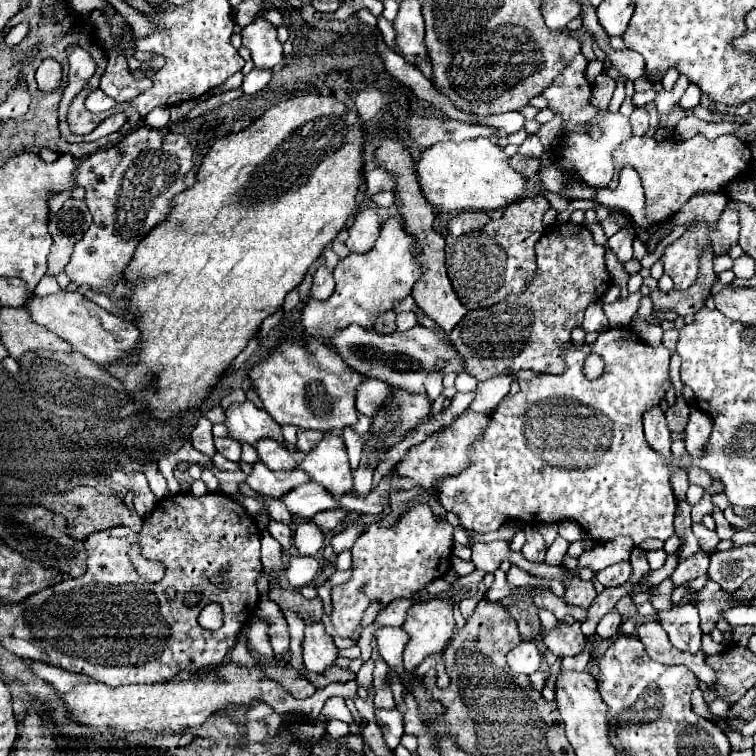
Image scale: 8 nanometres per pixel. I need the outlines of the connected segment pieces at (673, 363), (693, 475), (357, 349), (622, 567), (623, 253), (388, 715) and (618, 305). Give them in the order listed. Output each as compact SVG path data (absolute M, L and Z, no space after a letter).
M672 352L670 358L670 380L674 384L676 395L682 394L683 383L680 378L680 356Z
M690 468L688 470L688 478L690 478L692 484L698 484L702 488L710 488L712 486L712 478L704 470L700 470L700 468Z
M352 324L342 332L336 332L336 336L328 340L328 344L334 346L336 352L344 358L344 362L362 376L384 380L394 388L402 388L412 394L424 392L424 382L430 370L434 370L440 360L444 360L444 368L440 370L442 376L450 372L454 374L464 372L464 358L460 356L460 352L456 352L454 344L450 344L450 340L444 340L438 330L424 328L420 324L404 332L396 330L392 334L380 334L376 330L364 330Z
M623 561L604 568L604 570L598 570L598 572L596 572L596 578L598 578L598 582L605 588L618 587L629 580L631 573L632 566L630 562Z
M622 228L612 238L608 238L608 246L618 256L620 262L626 262L632 258L632 242L634 242L634 230L632 228Z
M396 708L394 710L378 710L376 712L376 722L382 728L382 734L384 734L384 740L386 740L388 748L394 750L400 744L400 736L404 734L402 712L398 712Z
M634 292L628 296L628 300L618 300L614 304L604 304L604 314L610 322L610 328L624 328L632 322L636 310L638 310L638 304L642 300L642 292Z

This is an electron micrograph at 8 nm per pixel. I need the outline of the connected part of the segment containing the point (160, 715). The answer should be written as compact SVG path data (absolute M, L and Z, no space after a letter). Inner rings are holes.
M222 664L210 672L206 680L188 680L180 684L130 684L110 688L102 682L90 680L86 684L76 686L72 692L64 694L64 702L70 706L70 714L74 720L94 726L104 736L128 738L134 732L154 730L154 732L182 732L186 726L200 726L206 718L218 710L224 710L232 704L250 704L252 700L262 700L270 704L276 712L285 714L298 712L304 718L317 719L325 704L332 696L353 699L357 694L357 682L334 682L323 689L316 690L310 698L298 700L292 698L280 684L270 682L258 670L238 668L236 664ZM212 674L220 676L220 682L212 682Z

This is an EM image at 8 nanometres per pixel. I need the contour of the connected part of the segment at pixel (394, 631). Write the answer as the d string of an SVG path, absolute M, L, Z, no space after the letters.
M380 628L376 630L376 642L378 642L378 652L386 660L390 668L396 670L398 678L402 682L408 682L414 678L414 672L404 672L402 668L402 652L408 642L408 634L402 628Z

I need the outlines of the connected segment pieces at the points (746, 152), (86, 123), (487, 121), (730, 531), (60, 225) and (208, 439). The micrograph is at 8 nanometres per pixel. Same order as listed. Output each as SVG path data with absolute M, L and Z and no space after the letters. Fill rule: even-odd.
M696 134L688 140L670 138L662 144L656 144L654 138L648 136L632 136L620 144L612 156L616 164L616 176L610 180L608 188L614 190L618 186L618 174L624 166L636 168L646 196L646 218L650 224L668 222L690 196L696 192L720 192L732 178L750 172L752 166L750 146L730 134L718 136L716 140L708 140L704 134Z
M76 96L69 107L67 122L71 132L74 132L74 134L90 134L104 118L108 118L108 112L92 114L86 109L81 110L79 96Z
M510 112L510 114L498 114L498 116L490 116L490 118L480 118L482 126L492 126L492 128L502 128L508 134L518 132L524 128L526 118L520 112Z
M718 508L712 512L712 518L714 518L714 522L716 522L716 532L718 532L720 540L728 540L728 538L734 536L736 528L724 518L724 514L722 514ZM718 514L720 514L720 516L718 516Z
M70 198L56 214L50 216L48 232L54 240L48 254L48 276L58 276L70 260L74 244L82 238L92 222L92 214L86 208L84 200Z
M202 416L196 424L196 428L192 430L192 446L198 452L206 454L208 458L212 458L216 454L216 448L212 442L212 422L206 416Z

